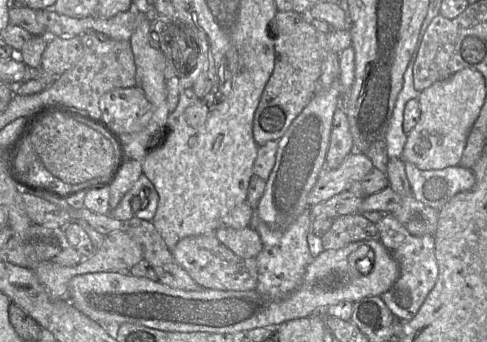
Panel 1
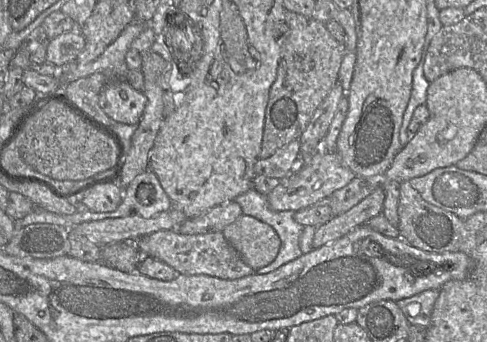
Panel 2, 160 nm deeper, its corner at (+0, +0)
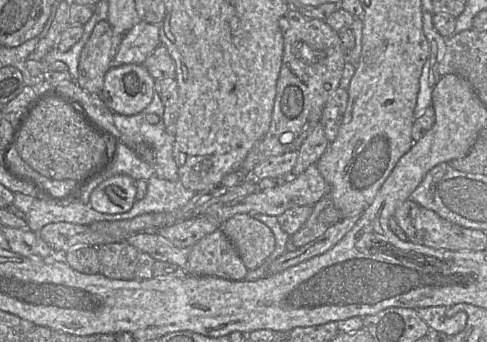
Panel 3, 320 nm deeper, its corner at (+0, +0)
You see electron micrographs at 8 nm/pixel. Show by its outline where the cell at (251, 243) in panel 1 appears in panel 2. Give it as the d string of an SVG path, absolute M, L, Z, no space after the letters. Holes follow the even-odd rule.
M242 214L222 233L254 272L270 264L280 249L276 231L269 224L249 215Z

